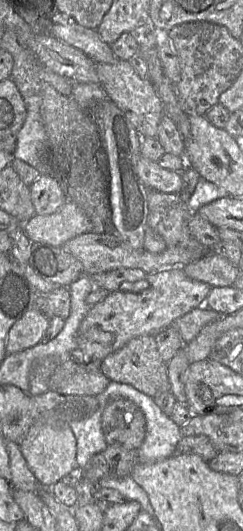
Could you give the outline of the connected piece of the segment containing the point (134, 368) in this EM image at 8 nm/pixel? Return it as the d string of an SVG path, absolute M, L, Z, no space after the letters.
M154 335L131 339L122 348L101 360L100 370L110 381L129 384L152 398L171 389L167 364L160 357Z

